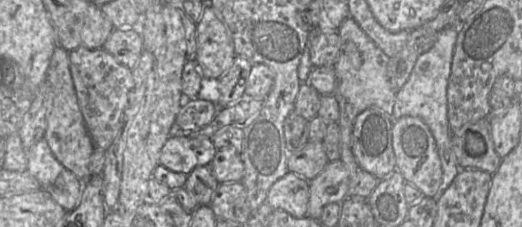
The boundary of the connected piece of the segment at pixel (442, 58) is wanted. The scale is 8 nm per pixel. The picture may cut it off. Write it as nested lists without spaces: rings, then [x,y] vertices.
[[[456,22],[455,26],[448,26],[441,30],[432,48],[418,57],[408,80],[396,93],[394,109],[391,115],[394,120],[404,116],[418,117],[430,128],[436,141],[442,165],[442,180],[438,189],[438,195],[450,186],[460,171],[452,149],[451,131],[447,116],[447,87],[454,45],[459,28],[458,24],[459,22]]]

